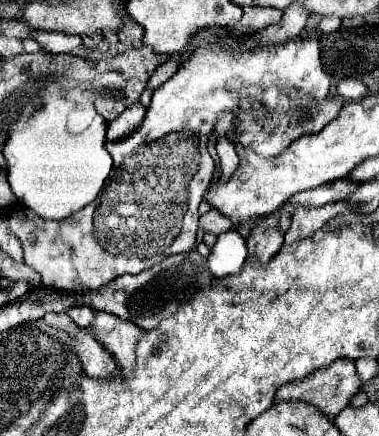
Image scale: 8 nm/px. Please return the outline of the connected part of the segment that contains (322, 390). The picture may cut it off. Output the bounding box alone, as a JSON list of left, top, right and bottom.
[274,359,360,419]

